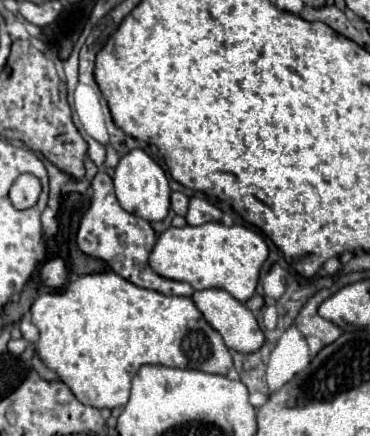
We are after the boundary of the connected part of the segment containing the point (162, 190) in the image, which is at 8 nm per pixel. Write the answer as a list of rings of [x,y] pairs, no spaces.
[[[132,150],[120,158],[114,172],[114,188],[120,206],[124,206],[124,210],[128,210],[130,214],[136,214],[138,218],[144,218],[148,222],[158,222],[168,216],[172,194],[168,178],[164,170],[144,150]]]

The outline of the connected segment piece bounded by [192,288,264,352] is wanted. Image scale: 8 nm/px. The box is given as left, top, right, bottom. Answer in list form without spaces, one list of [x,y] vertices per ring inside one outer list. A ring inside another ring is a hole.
[[[210,288],[210,290],[200,290],[200,292],[194,292],[192,296],[194,304],[198,306],[198,310],[204,314],[206,322],[218,330],[224,338],[224,344],[236,352],[256,352],[262,348],[264,344],[264,332],[260,330],[258,326],[258,320],[256,316],[246,308],[246,304],[238,302],[234,296],[230,296],[226,290],[216,290],[216,288]]]

